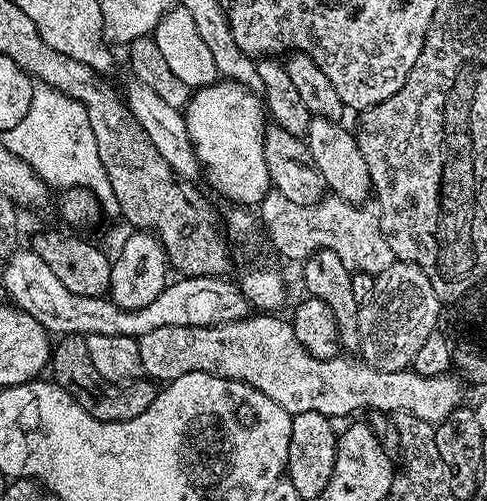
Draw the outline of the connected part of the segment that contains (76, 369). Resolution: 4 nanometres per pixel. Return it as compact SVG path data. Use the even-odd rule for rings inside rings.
M66 334L56 339L51 350L52 370L52 381L63 387L91 416L95 416L95 420L104 422L131 420L139 416L139 412L147 412L158 392L158 387L149 380L130 380L124 384L103 380L103 376L95 372L91 356L87 356L85 338L79 334Z

